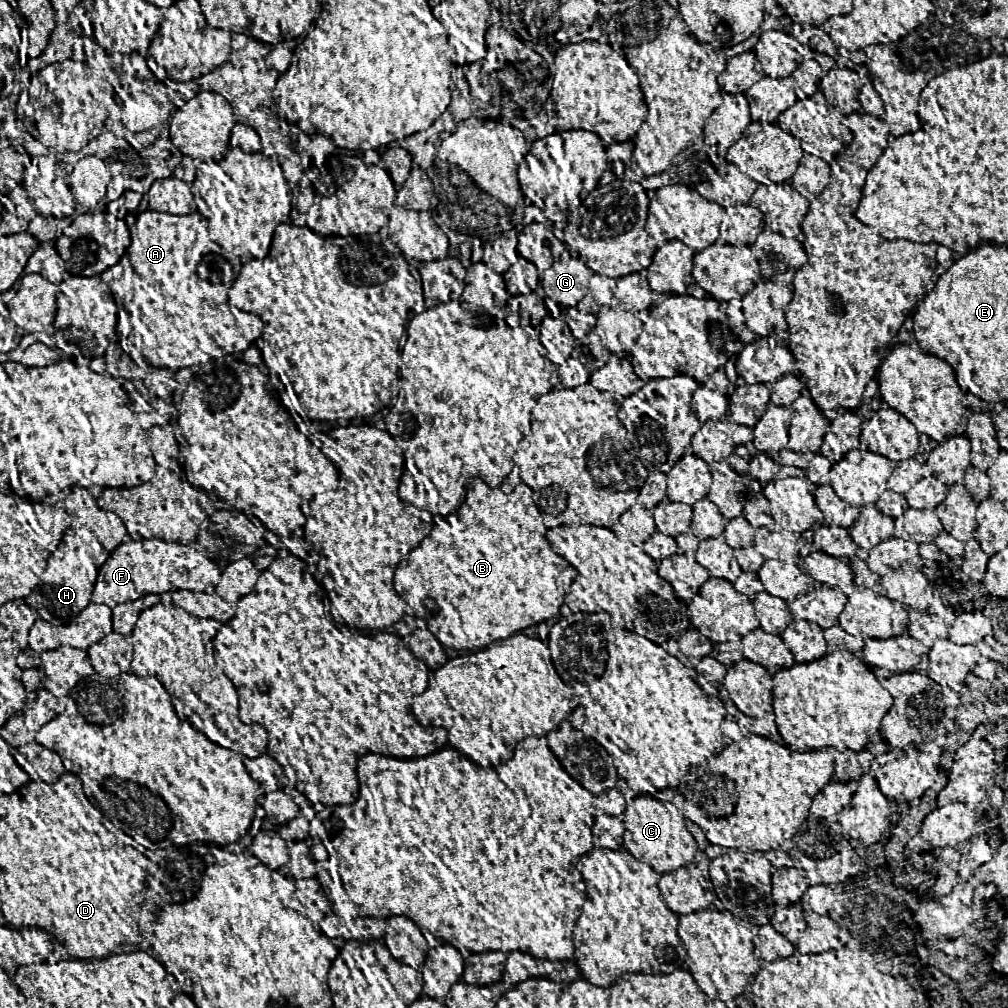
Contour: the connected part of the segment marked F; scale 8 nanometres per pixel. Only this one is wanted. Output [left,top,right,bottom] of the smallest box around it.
[91,539,221,607]

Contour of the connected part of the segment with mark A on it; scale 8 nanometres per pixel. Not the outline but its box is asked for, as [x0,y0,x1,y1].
[101,209,265,371]

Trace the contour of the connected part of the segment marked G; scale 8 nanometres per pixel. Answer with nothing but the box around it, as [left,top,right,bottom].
[541,257,593,307]

